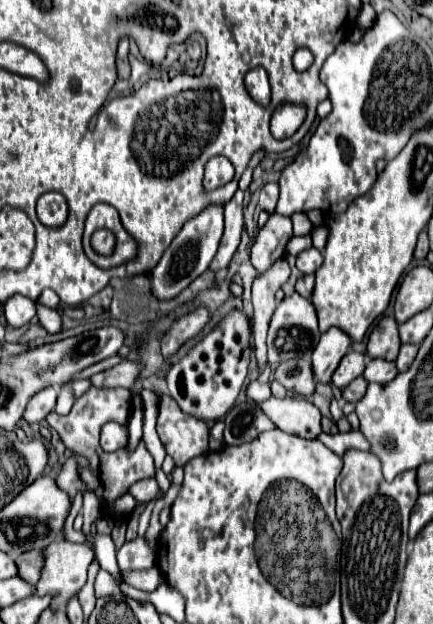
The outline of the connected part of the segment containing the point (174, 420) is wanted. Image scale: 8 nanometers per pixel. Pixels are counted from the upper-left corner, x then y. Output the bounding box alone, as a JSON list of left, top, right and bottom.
[157,395,209,467]

